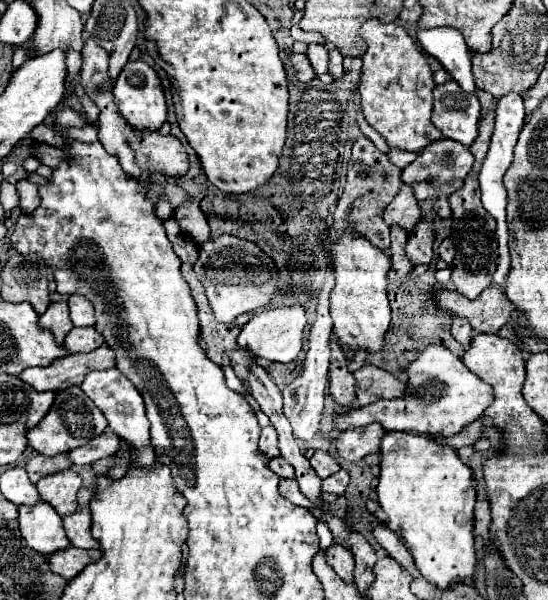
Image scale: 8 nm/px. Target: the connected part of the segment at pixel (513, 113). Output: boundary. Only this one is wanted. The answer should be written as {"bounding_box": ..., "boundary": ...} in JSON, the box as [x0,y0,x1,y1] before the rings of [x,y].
{"bounding_box":[479,94,525,286],"boundary":[[[517,94],[517,98],[509,98],[509,108],[505,108],[505,114],[501,112],[501,122],[495,124],[493,130],[493,138],[489,144],[489,152],[483,160],[483,166],[479,170],[479,182],[481,182],[481,200],[485,210],[497,220],[497,228],[495,228],[495,236],[497,236],[497,248],[499,248],[499,258],[497,258],[497,270],[493,274],[493,280],[499,286],[505,286],[507,282],[507,274],[510,268],[509,255],[509,229],[506,218],[507,191],[503,186],[503,174],[507,172],[509,164],[513,162],[513,148],[517,144],[517,136],[523,128],[523,118],[525,118],[525,110],[523,110],[523,98]]]}

